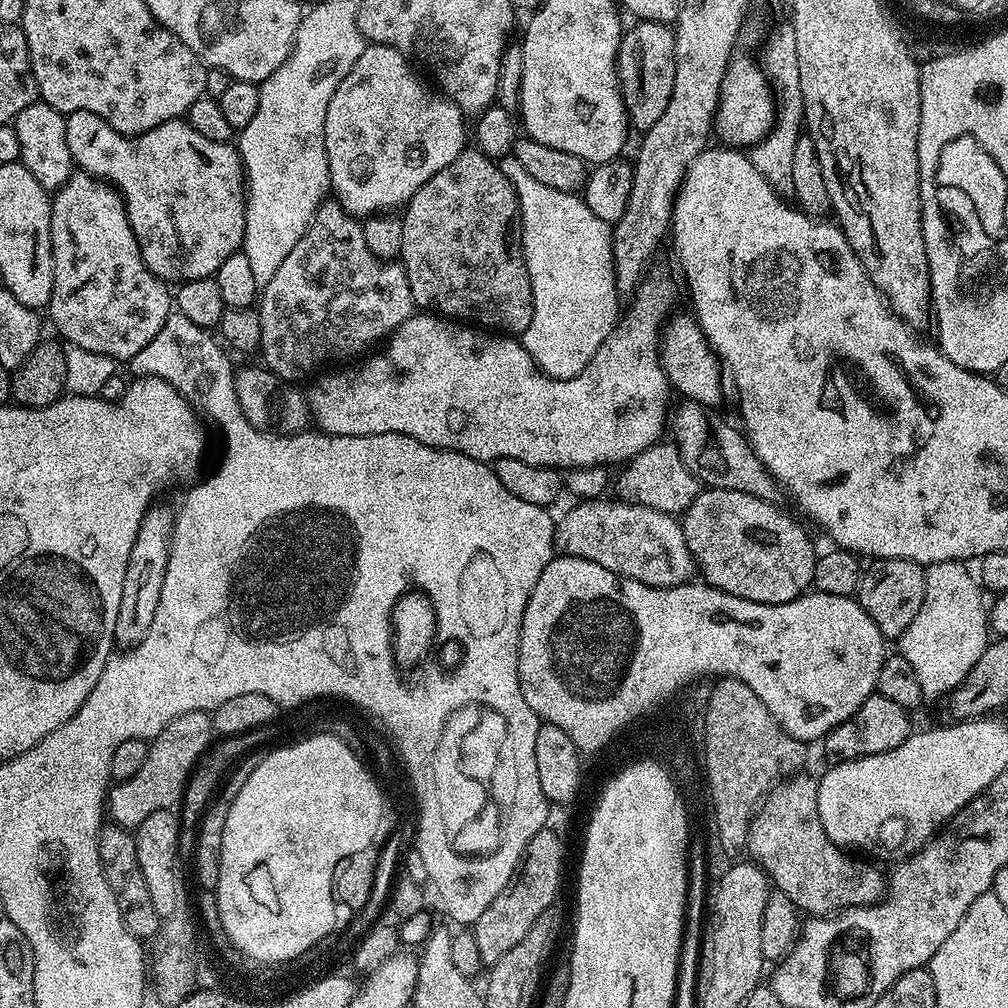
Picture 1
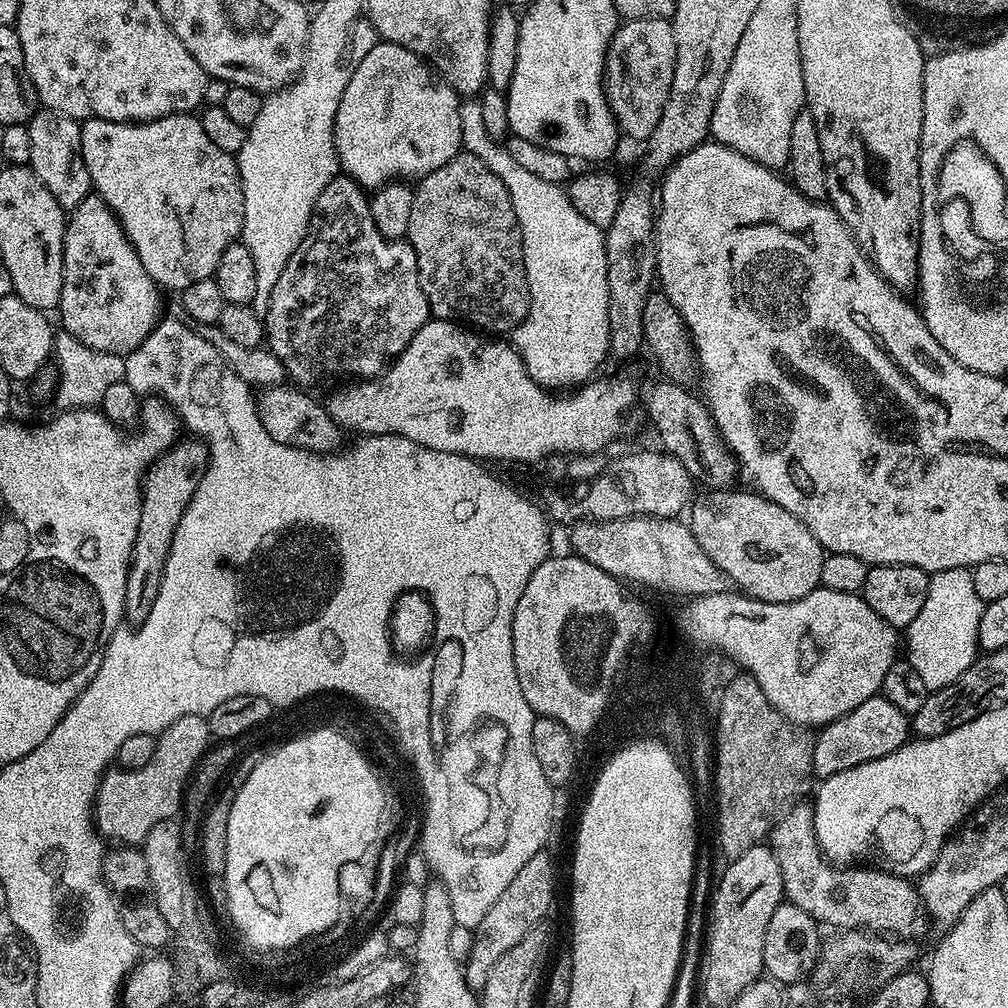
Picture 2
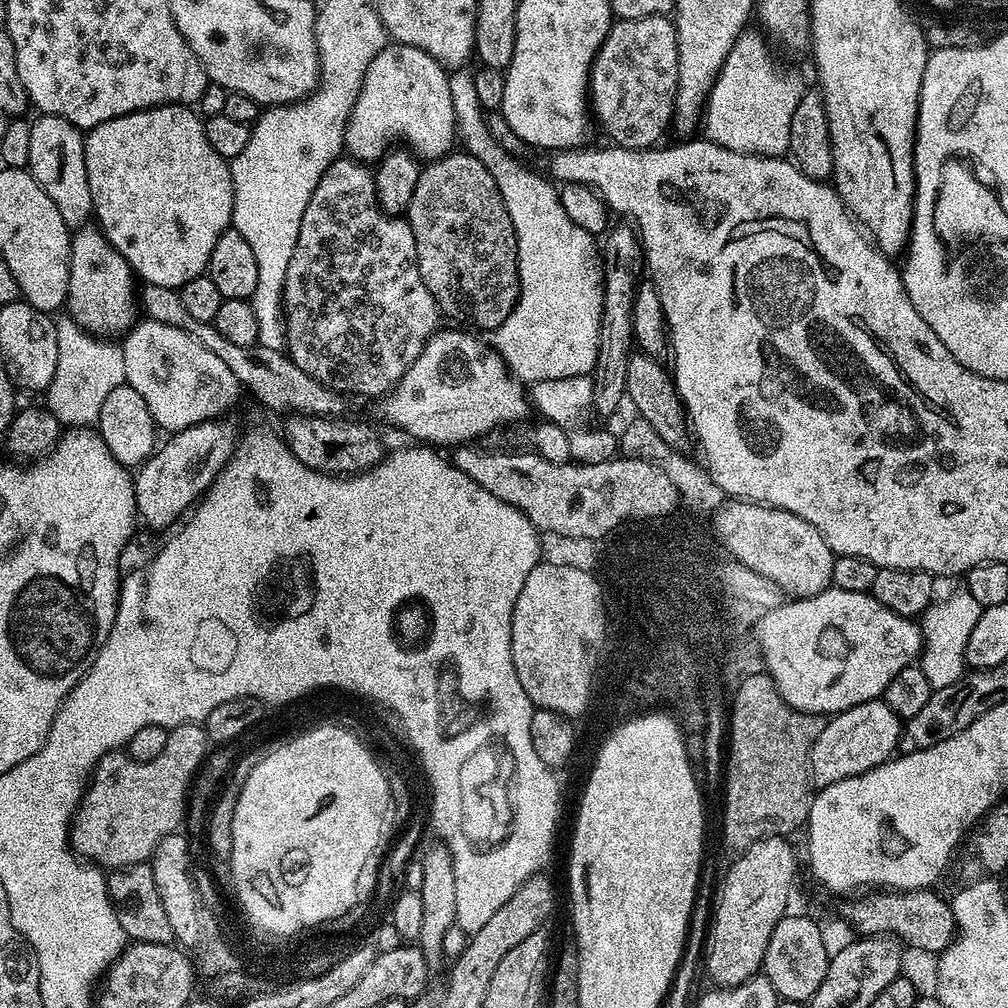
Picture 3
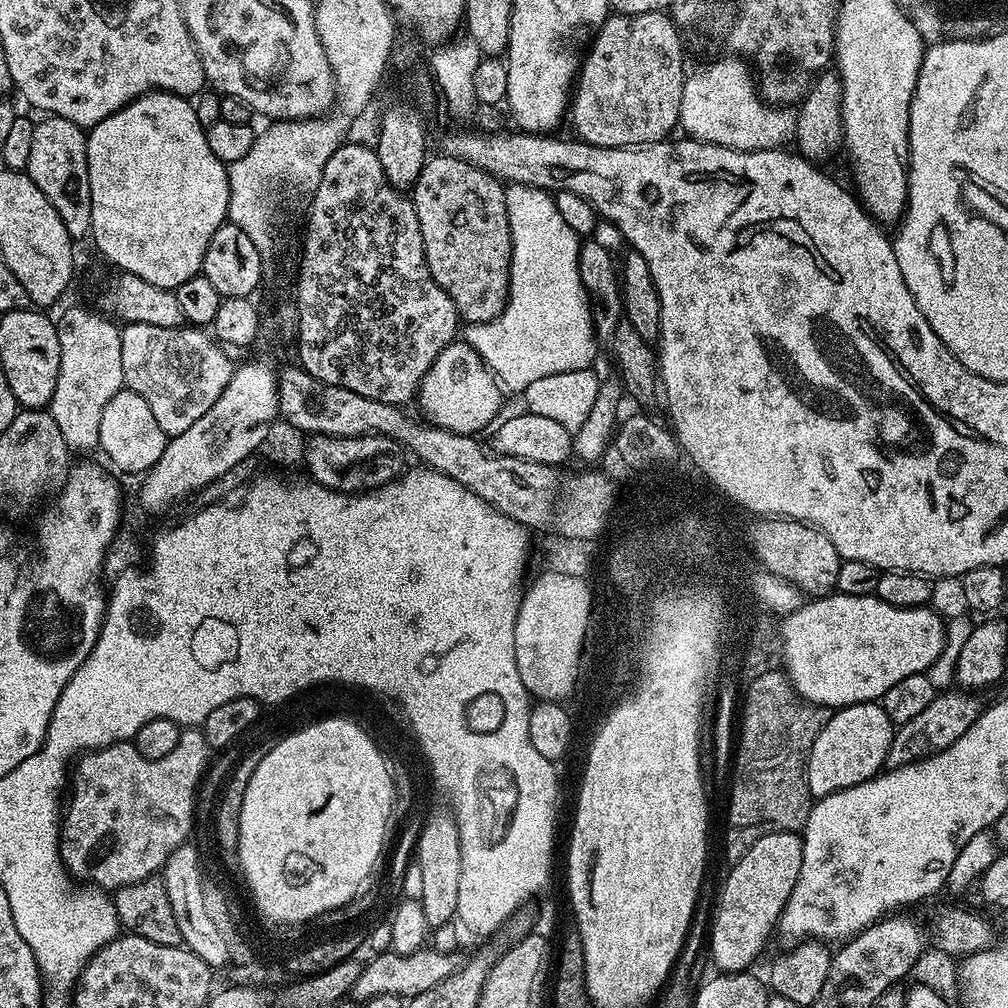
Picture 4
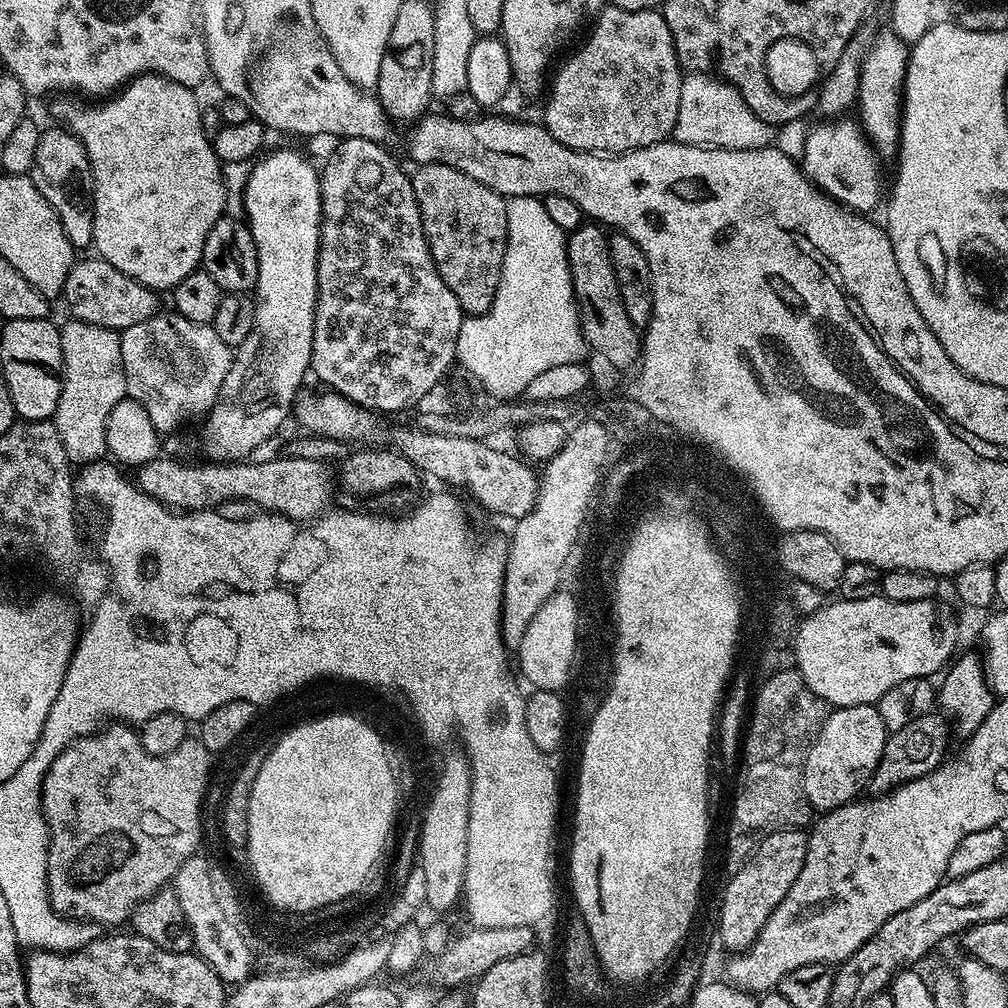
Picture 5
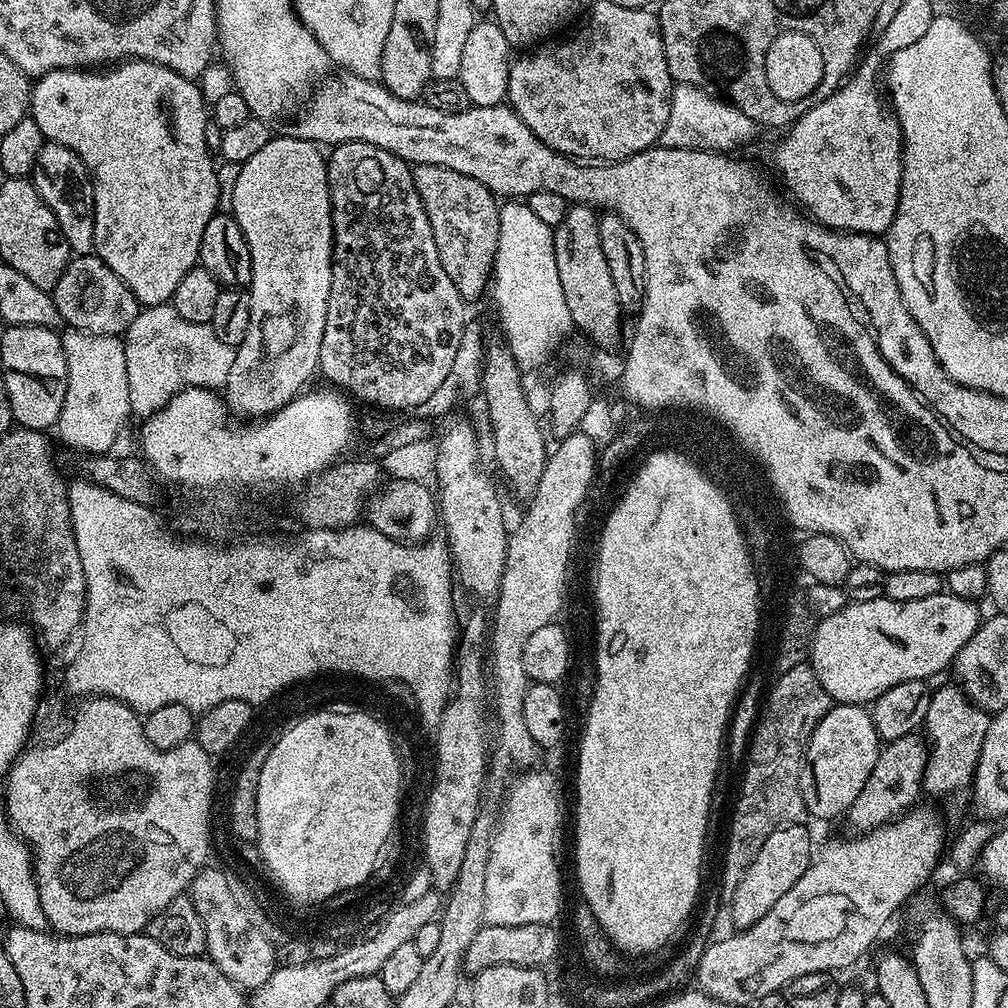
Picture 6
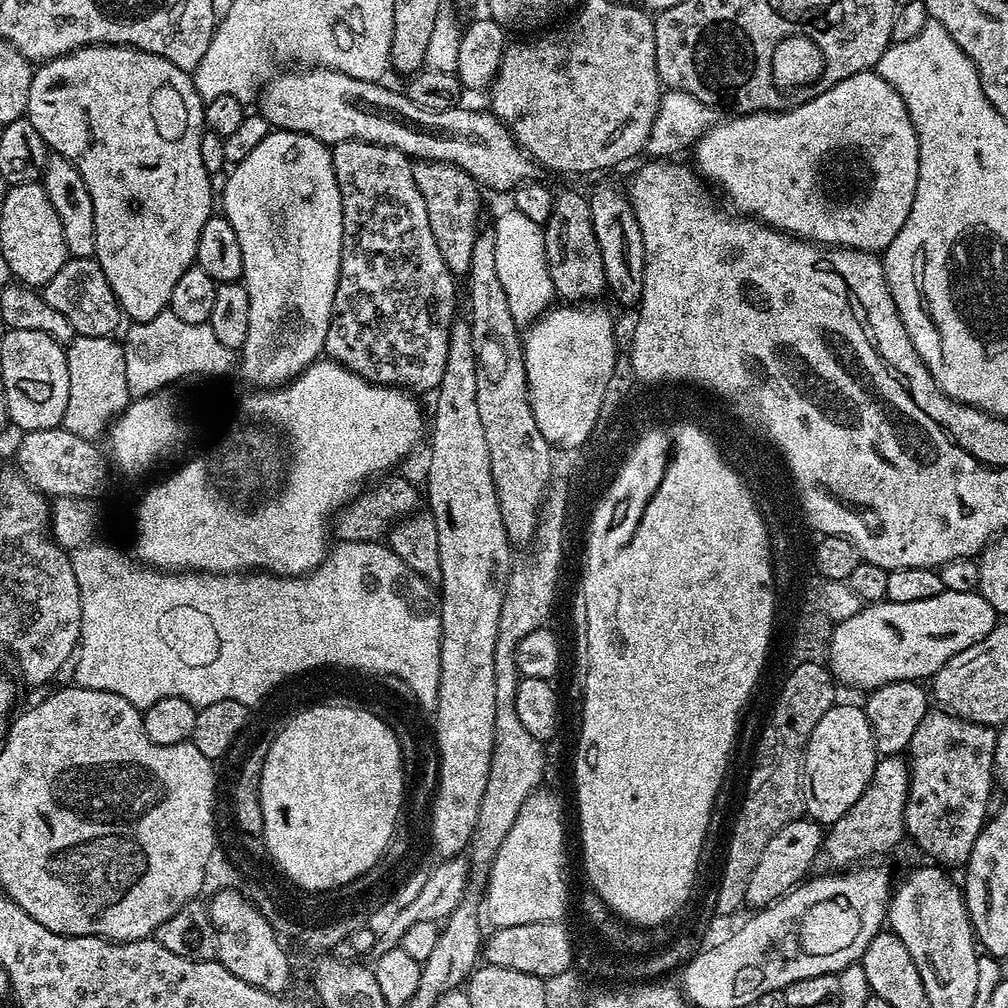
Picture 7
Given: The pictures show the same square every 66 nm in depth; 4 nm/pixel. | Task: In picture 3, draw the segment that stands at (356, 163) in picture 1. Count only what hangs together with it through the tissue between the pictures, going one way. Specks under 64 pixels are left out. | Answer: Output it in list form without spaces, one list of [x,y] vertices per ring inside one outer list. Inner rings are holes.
[[[385,43],[374,62],[370,62],[352,113],[348,115],[348,124],[344,127],[347,155],[361,162],[376,162],[397,142],[403,142],[413,156],[424,162],[447,156],[458,140],[449,75],[449,69],[426,54],[426,50]]]

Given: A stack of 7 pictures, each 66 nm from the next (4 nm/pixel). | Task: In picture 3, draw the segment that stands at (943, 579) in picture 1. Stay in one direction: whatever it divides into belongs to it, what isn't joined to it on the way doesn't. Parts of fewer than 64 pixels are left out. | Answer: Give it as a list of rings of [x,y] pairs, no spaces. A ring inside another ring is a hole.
[[[960,590],[945,600],[937,599],[928,605],[922,613],[922,631],[924,633],[924,646],[918,657],[918,666],[922,674],[926,674],[926,682],[930,682],[932,689],[950,686],[958,682],[965,675],[966,642],[970,638],[974,625],[978,623],[981,606],[970,598],[966,590]]]

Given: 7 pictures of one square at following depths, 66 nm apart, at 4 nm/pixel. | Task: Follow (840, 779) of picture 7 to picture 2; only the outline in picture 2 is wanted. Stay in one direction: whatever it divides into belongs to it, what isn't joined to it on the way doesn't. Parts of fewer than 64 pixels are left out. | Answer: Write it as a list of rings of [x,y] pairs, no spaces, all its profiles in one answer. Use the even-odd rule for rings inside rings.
[[[882,695],[866,698],[862,706],[854,706],[842,718],[823,725],[815,733],[816,745],[812,770],[817,777],[823,778],[842,774],[842,770],[850,770],[850,766],[862,766],[862,762],[874,762],[874,758],[882,758],[886,754],[894,754],[910,739],[910,720],[898,706],[886,702]]]

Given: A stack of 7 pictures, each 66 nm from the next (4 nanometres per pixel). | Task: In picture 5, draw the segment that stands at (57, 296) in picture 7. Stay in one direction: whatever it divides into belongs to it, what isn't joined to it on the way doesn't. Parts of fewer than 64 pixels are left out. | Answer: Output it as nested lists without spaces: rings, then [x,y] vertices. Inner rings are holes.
[[[99,256],[77,259],[67,275],[62,293],[73,319],[117,332],[157,315],[160,310],[157,296],[159,295],[155,289],[142,286]]]

